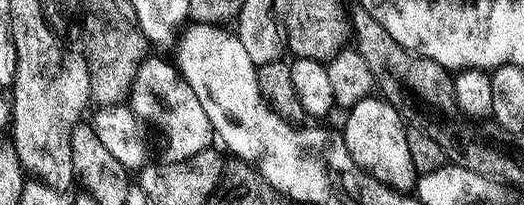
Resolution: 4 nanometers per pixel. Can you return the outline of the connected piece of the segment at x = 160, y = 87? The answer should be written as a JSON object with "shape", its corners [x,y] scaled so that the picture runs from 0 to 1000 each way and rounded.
{"shape":[[[282,273],[273,288],[265,361],[250,415],[246,532],[252,561],[267,556],[269,571],[281,576],[286,556],[300,551],[303,517],[315,551],[326,556],[326,576],[311,576],[303,595],[313,663],[319,668],[317,785],[361,780],[361,761],[376,761],[376,741],[397,727],[405,707],[412,668],[406,605],[399,595],[399,571],[384,527],[382,493],[370,468],[366,429],[349,366],[336,346],[336,307]]]}

